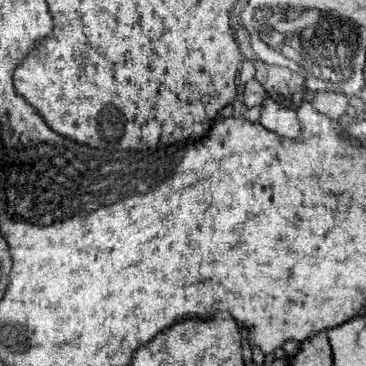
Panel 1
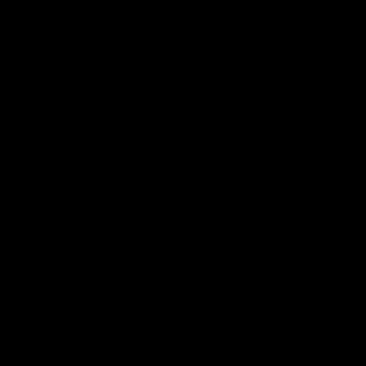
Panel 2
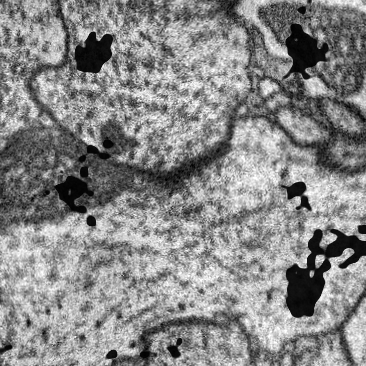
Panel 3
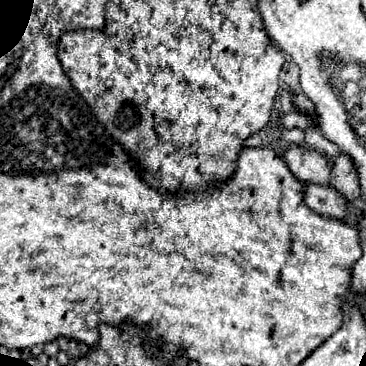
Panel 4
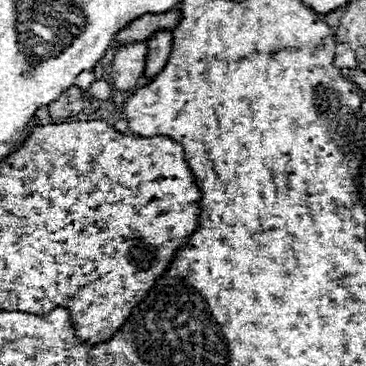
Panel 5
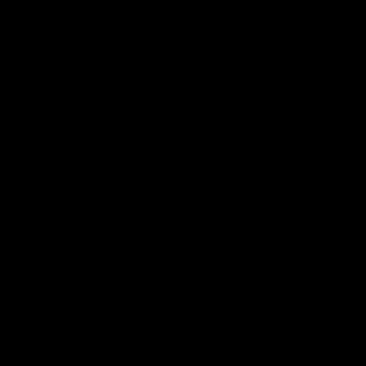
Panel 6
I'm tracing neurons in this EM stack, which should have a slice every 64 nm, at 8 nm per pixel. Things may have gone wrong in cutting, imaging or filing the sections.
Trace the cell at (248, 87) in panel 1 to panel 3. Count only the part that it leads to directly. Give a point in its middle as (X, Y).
(267, 86)

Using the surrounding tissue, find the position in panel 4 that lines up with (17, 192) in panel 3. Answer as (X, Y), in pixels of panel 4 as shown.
(21, 143)

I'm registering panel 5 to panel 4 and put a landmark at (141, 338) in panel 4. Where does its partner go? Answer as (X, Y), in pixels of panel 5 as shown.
(343, 175)

